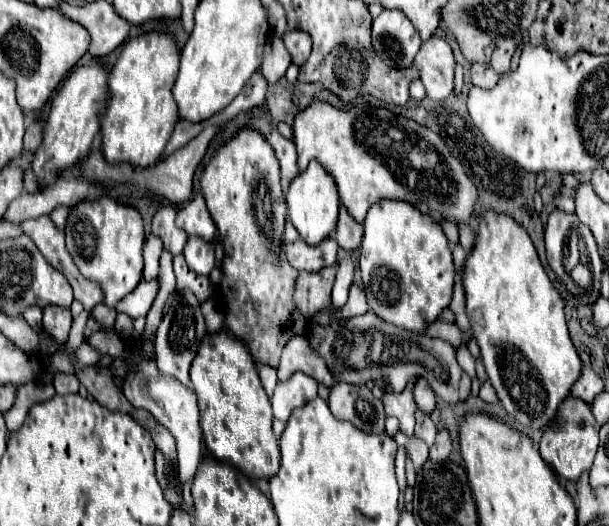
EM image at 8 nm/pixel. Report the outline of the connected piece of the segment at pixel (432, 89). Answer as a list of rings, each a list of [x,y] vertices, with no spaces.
[[[430,37],[422,43],[414,67],[424,83],[426,97],[432,101],[442,101],[454,91],[454,55],[450,45],[440,37]]]

